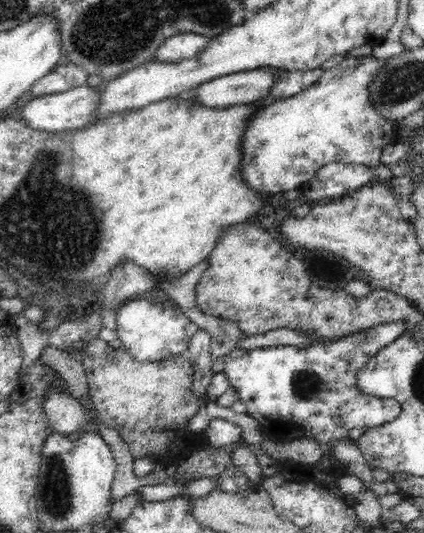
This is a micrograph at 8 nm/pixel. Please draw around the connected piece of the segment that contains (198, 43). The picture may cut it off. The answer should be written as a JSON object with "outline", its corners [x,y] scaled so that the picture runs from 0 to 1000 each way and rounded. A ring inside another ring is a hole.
{"outline":[[[450,60],[403,68],[389,75],[389,83],[380,83],[361,116],[408,118],[422,116],[422,113],[465,109],[474,98],[483,98],[493,73],[488,68],[453,64]]]}

